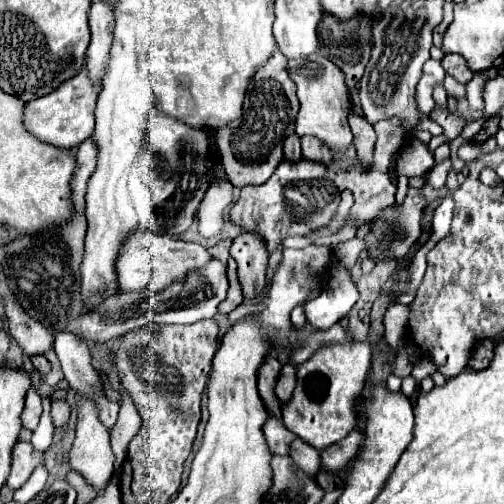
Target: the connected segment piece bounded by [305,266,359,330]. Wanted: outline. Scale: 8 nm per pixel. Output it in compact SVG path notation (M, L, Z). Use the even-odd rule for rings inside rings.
M333 266L327 280L323 282L323 292L305 304L307 322L313 324L315 330L329 330L349 314L357 298L359 292L351 282L347 268Z

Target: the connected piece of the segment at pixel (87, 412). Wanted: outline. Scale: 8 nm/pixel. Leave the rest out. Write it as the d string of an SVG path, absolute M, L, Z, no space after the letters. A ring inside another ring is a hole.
M75 392L77 398L77 406L79 406L79 418L77 418L77 434L75 434L75 444L73 450L69 454L69 466L77 472L83 474L83 478L95 486L99 492L105 490L111 474L113 474L113 450L111 450L111 442L109 442L109 430L101 424L99 416L97 416L97 408L95 402L91 398L85 398L81 394Z

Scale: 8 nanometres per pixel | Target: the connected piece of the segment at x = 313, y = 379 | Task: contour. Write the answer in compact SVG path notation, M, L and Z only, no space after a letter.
M367 342L331 344L319 348L309 360L297 366L297 386L293 398L281 404L283 424L301 440L323 450L355 428L355 398L363 388L371 348Z

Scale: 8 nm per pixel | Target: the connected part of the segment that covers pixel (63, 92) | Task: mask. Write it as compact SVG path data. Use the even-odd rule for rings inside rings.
M85 68L79 70L71 80L67 80L67 84L61 84L59 88L55 88L55 92L41 96L39 100L27 102L23 112L23 126L41 142L53 144L57 148L71 150L79 146L83 140L87 140L93 134L93 126L95 126L93 112L99 96L99 88L95 86L97 84L89 78L87 70Z

